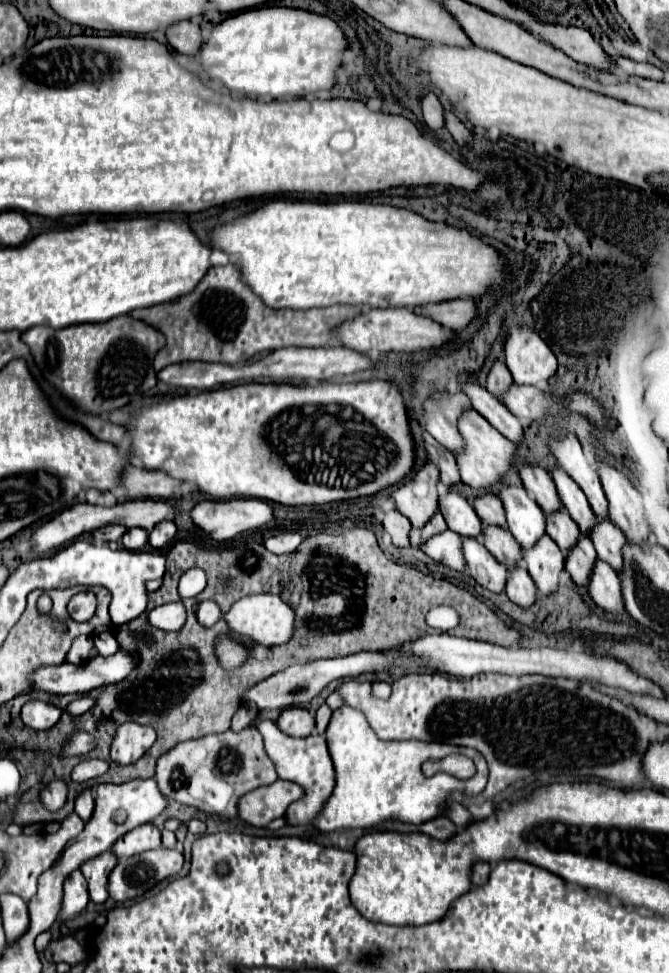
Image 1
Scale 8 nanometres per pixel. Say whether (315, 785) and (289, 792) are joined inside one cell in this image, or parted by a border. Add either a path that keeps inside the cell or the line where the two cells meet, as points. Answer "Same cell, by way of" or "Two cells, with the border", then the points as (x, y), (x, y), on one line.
Two cells, with the border (279, 779), (289, 780), (295, 782), (296, 784), (301, 784), (306, 791), (306, 795), (301, 800), (292, 803), (288, 807), (286, 815), (284, 817)

